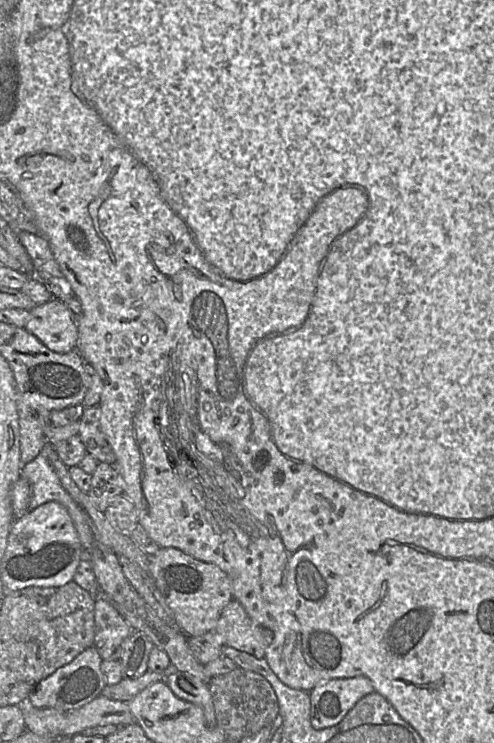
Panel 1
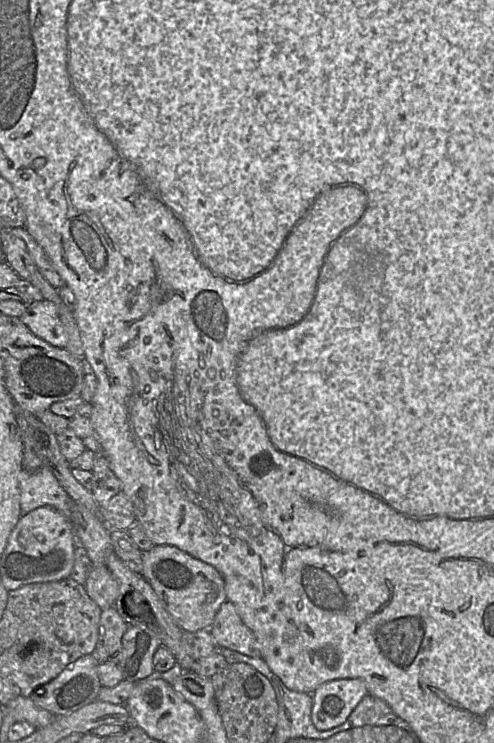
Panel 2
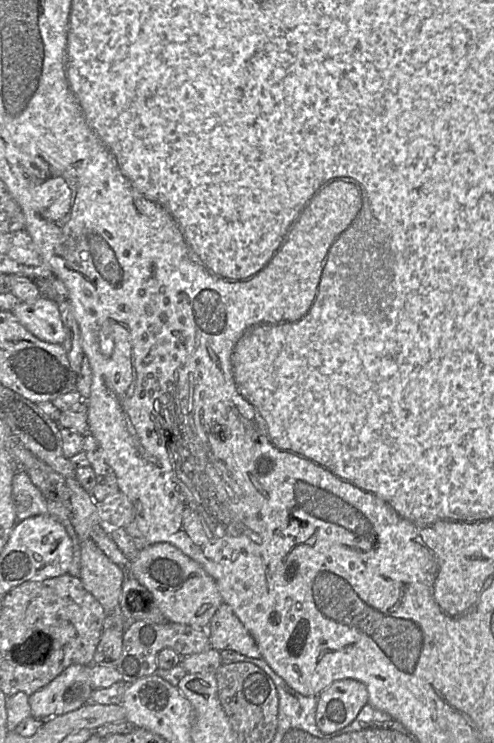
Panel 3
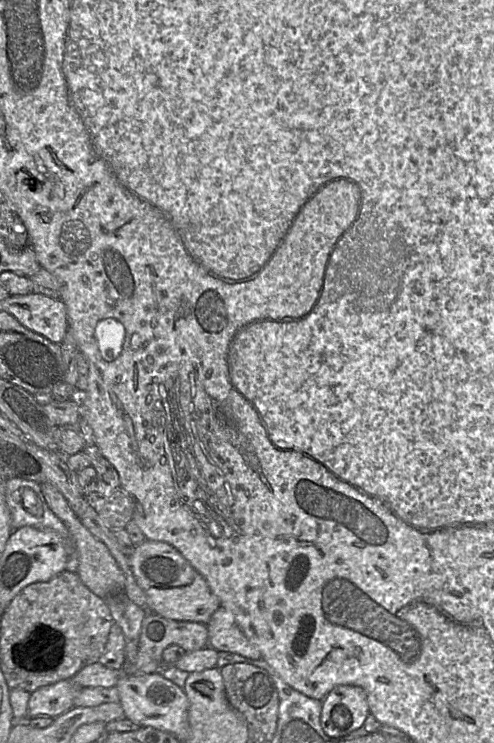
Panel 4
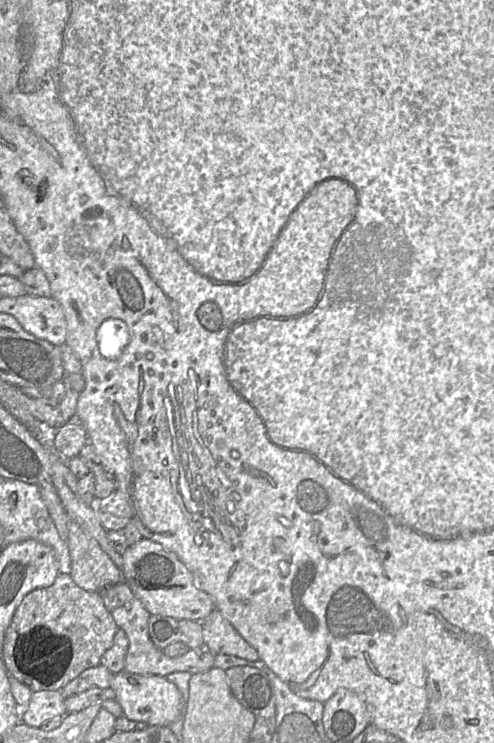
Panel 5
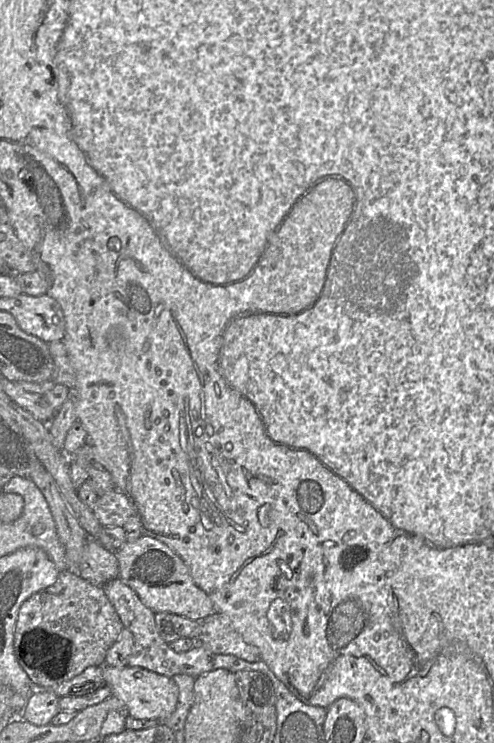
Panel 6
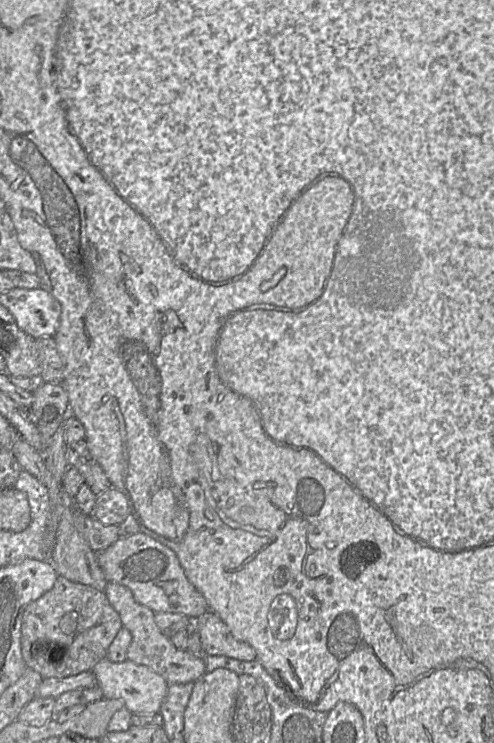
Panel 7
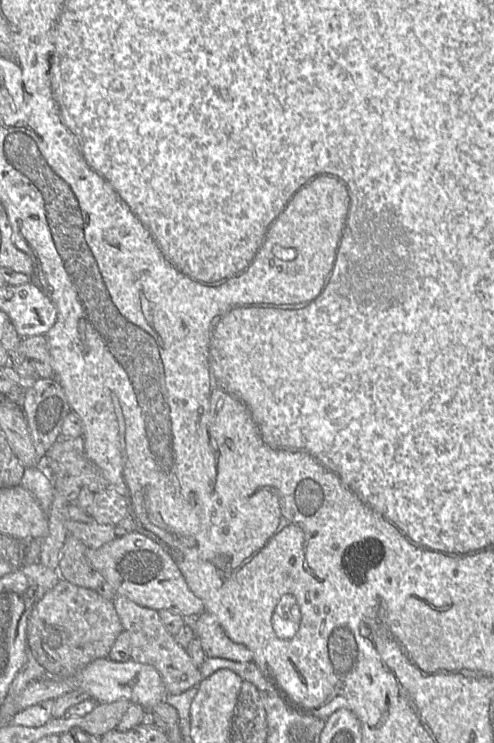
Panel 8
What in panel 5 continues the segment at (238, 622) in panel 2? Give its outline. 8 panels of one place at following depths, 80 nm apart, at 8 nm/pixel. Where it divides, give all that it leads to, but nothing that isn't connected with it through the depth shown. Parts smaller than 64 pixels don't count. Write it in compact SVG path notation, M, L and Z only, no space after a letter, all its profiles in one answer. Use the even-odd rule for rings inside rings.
M214 610L202 622L203 647L213 654L229 654L250 661L259 659L259 655L222 615L219 610Z

